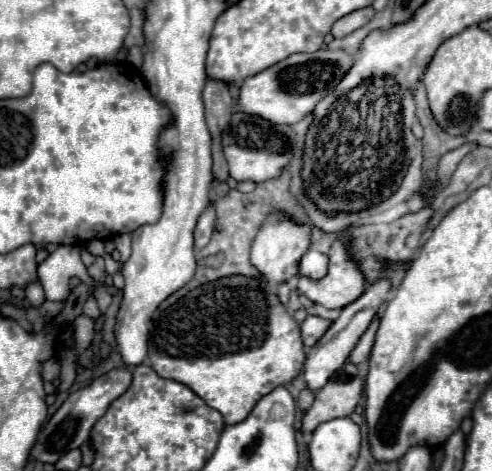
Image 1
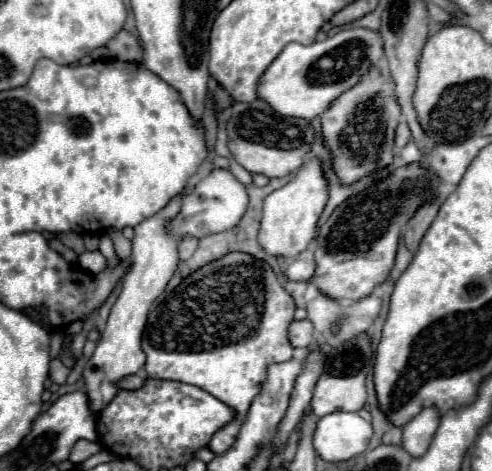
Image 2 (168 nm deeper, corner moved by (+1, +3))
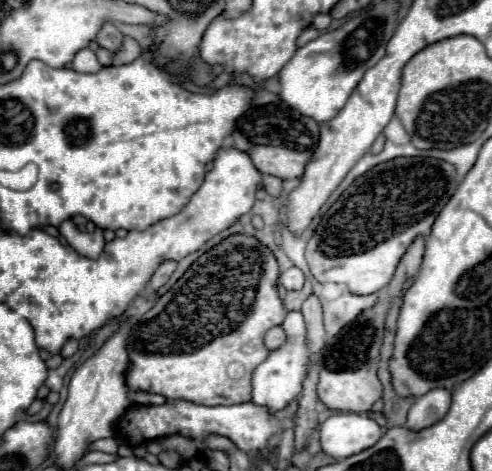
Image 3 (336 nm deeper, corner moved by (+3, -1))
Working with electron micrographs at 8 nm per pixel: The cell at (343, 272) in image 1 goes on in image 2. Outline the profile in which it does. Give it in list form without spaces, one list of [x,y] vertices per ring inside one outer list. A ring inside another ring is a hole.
[[[414,162],[392,170],[384,180],[378,180],[372,186],[374,188],[366,188],[346,200],[354,204],[340,204],[318,232],[318,236],[332,238],[330,244],[322,244],[314,252],[316,272],[312,282],[330,298],[360,300],[388,280],[404,224],[418,212],[418,208],[438,198],[440,176],[436,176],[426,164]]]

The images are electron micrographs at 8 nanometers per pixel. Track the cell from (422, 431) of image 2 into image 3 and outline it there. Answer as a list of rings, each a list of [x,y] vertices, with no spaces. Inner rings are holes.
[[[436,388],[436,390],[430,390],[428,394],[420,396],[408,412],[406,428],[412,432],[420,432],[420,430],[440,422],[450,408],[450,398],[452,398],[452,394],[446,392],[444,388]]]

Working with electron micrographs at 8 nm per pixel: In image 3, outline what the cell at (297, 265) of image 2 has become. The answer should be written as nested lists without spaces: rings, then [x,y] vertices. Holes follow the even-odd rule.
[[[296,266],[288,268],[286,272],[280,274],[280,284],[286,290],[300,290],[304,286],[304,274],[302,274],[302,270],[296,268]]]

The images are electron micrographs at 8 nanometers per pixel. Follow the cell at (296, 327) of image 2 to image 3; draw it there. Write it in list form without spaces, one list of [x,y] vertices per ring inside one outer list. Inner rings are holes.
[[[280,326],[272,328],[272,330],[266,334],[266,338],[264,338],[264,344],[266,344],[270,350],[280,348],[284,342],[286,342],[286,334],[284,334],[284,330],[282,330]]]

